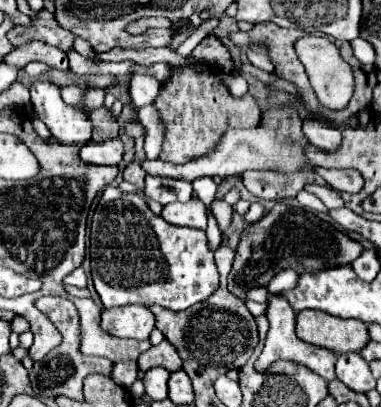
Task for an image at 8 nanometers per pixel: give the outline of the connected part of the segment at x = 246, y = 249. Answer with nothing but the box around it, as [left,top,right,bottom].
[228,202,364,300]

